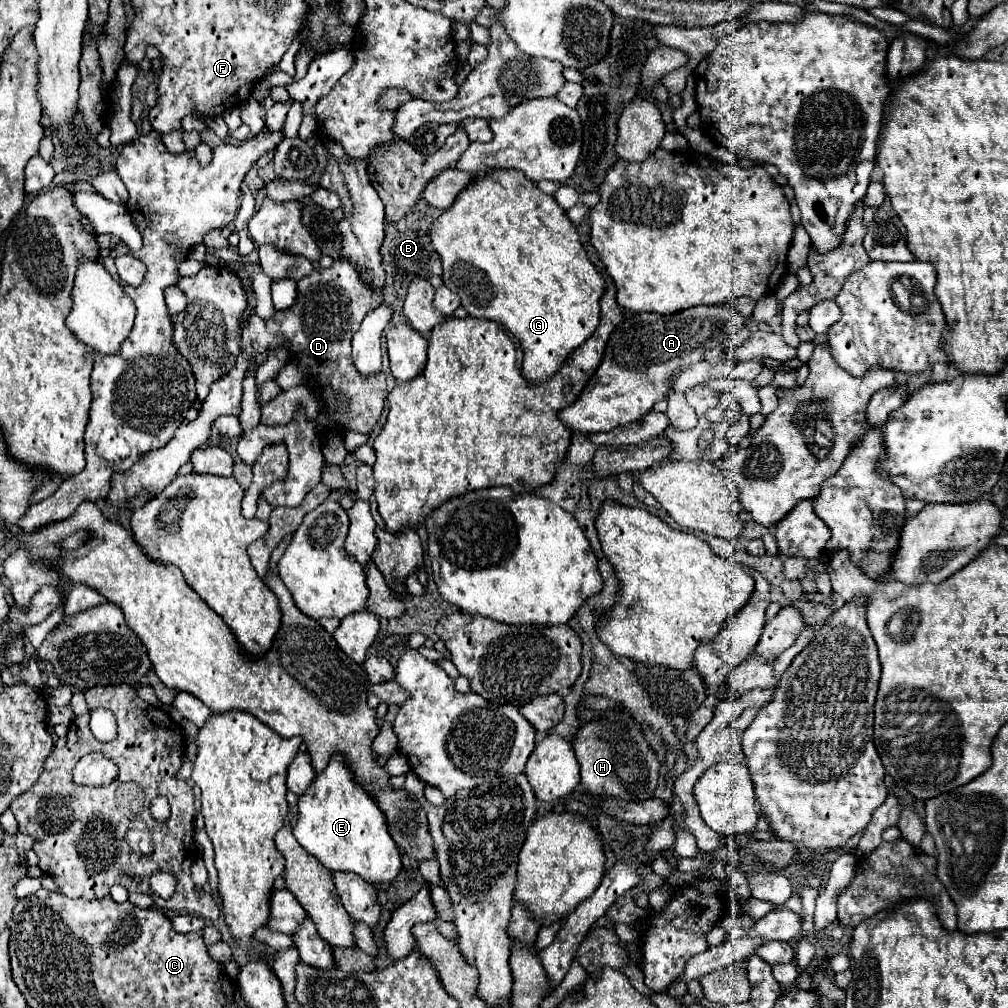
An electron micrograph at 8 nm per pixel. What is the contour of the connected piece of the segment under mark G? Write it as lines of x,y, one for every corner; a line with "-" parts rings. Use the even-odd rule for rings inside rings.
493,171
485,177
477,177
477,181
471,183
465,191
461,191
457,201
449,209
445,209
445,213
433,223
431,241
433,241
435,251
443,259
443,283
449,289
453,289
453,293
457,293
461,297
461,305
465,307
465,311
475,319
491,319
491,321
501,323
505,329
509,329
519,339
521,349
523,349
521,371
523,371
523,377
527,377
527,381
531,381
533,385
541,385
541,381
555,375
555,371
559,371
567,363
567,357
595,333
595,329
599,325
599,313
601,313
599,301
605,293
605,277
589,261
585,245
581,243
573,223
565,217
565,211
557,205
557,201
551,195
545,195
543,191
539,191
535,183
531,185
531,181
523,173
519,173
519,171

